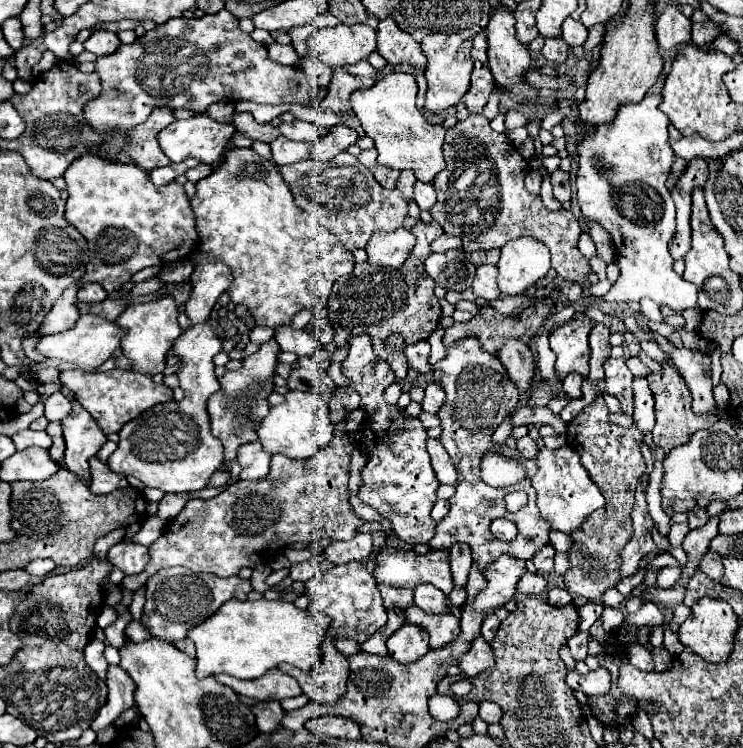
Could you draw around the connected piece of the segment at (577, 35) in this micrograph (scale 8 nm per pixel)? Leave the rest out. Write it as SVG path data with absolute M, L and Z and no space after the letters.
M566 18L564 24L562 24L562 38L568 46L580 46L586 42L586 36L588 36L588 30L584 28L582 22L576 22L572 18Z

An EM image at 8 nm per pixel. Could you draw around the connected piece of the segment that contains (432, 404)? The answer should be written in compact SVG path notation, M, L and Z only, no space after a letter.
M436 382L430 384L430 386L426 388L426 396L424 396L424 400L422 400L422 410L424 410L424 412L430 412L430 414L436 414L436 412L440 410L442 402L444 402L444 390L438 388Z

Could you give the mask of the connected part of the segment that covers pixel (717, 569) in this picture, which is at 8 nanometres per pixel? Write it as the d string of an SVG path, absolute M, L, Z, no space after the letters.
M708 550L708 552L704 554L704 558L702 558L702 562L700 562L698 568L700 568L706 576L710 576L712 580L720 582L720 578L722 578L722 562L720 562L720 556L718 556L716 552Z

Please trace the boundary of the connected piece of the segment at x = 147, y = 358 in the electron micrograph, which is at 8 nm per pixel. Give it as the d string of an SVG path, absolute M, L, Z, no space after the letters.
M164 296L154 302L140 302L126 306L126 310L116 318L116 324L124 330L120 344L124 356L132 362L132 370L142 372L146 376L154 376L166 368L168 350L182 332L176 318L178 318L178 304L170 296Z

